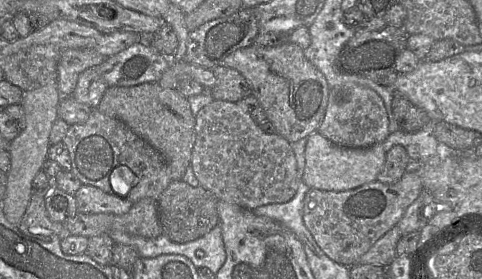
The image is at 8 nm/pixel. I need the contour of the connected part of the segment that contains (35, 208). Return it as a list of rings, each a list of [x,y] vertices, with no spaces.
[[[32,193],[29,205],[21,218],[18,229],[25,235],[41,240],[66,235],[63,224],[49,219],[44,198]]]

